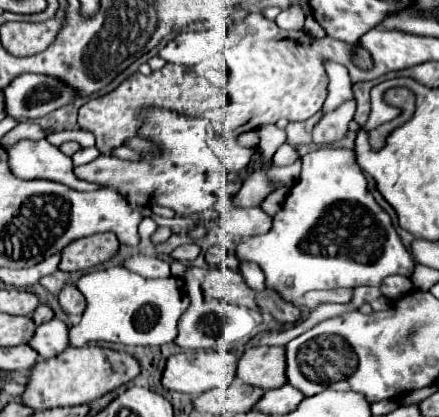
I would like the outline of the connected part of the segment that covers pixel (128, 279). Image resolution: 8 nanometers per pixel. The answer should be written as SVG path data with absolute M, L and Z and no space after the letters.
M109 267L85 273L77 287L87 299L85 315L69 329L73 347L89 341L109 341L123 345L165 345L177 337L177 321L187 311L191 299L181 277L143 279L125 267Z

